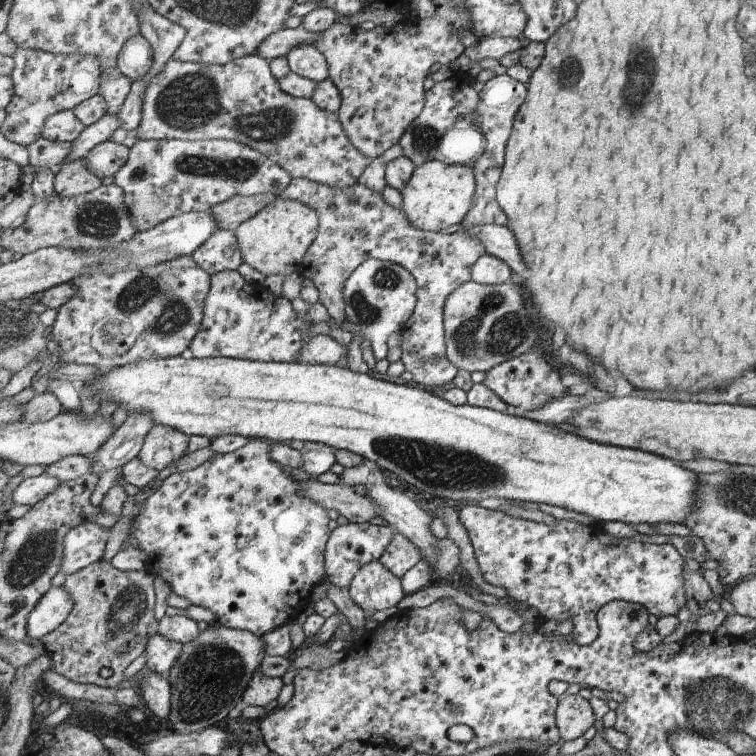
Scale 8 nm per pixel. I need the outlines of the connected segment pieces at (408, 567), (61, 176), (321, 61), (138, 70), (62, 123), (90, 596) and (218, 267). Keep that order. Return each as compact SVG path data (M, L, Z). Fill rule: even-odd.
M395 532L394 540L380 562L402 580L422 562L421 554L421 550L407 536Z
M85 159L65 163L56 172L55 189L59 195L76 198L100 187L101 179L95 177L87 168Z
M316 45L295 48L288 56L291 71L299 77L311 79L318 84L330 79L330 67Z
M141 34L125 44L118 59L118 68L133 82L146 78L151 73L153 64L152 45Z
M67 110L51 116L42 129L42 137L51 141L73 144L84 133L86 127L73 111Z
M116 561L94 563L80 572L67 575L64 588L75 599L72 614L64 625L47 634L42 643L46 654L50 657L52 671L66 677L72 682L98 685L99 687L119 688L120 682L126 680L125 670L145 654L149 640L159 632L159 620L155 618L155 576L147 570L121 570Z
M220 229L192 256L211 277L224 271L238 271L244 264L240 244L230 229Z

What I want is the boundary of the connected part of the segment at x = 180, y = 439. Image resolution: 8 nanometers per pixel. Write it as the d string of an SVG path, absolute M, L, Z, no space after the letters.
M155 425L145 438L144 446L142 447L140 456L138 457L145 466L160 471L167 468L169 464L173 464L175 460L180 461L189 448L189 435L184 434L182 431L170 428L164 425Z

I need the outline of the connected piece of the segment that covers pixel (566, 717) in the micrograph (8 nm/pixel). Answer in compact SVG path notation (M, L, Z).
M581 694L566 696L556 711L556 724L563 741L577 740L595 724L596 712Z

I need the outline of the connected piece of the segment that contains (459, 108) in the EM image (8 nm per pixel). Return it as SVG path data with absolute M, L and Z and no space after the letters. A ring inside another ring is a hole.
M454 74L448 80L435 83L428 90L427 103L421 117L413 122L404 138L401 138L402 156L408 157L416 168L430 161L473 167L485 153L488 141L474 120L480 91L477 87L473 88L471 82L461 78Z

